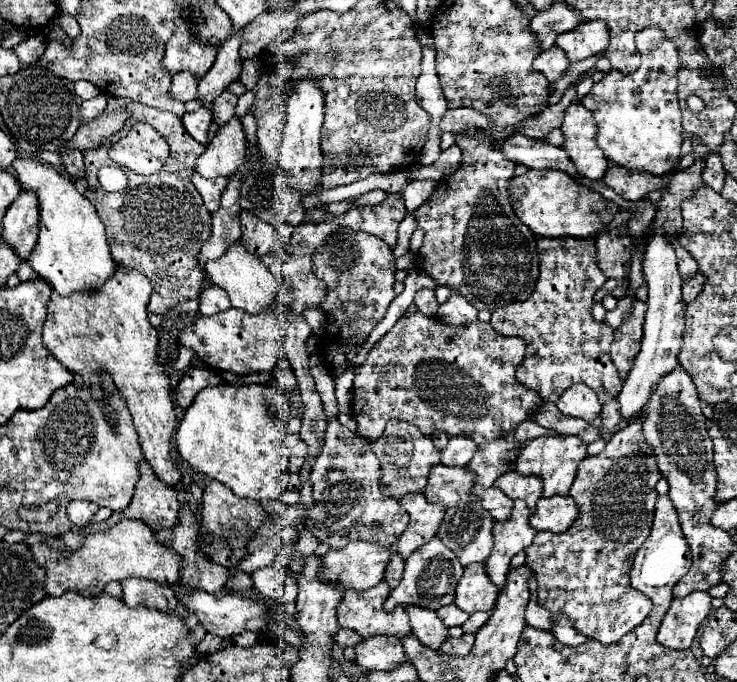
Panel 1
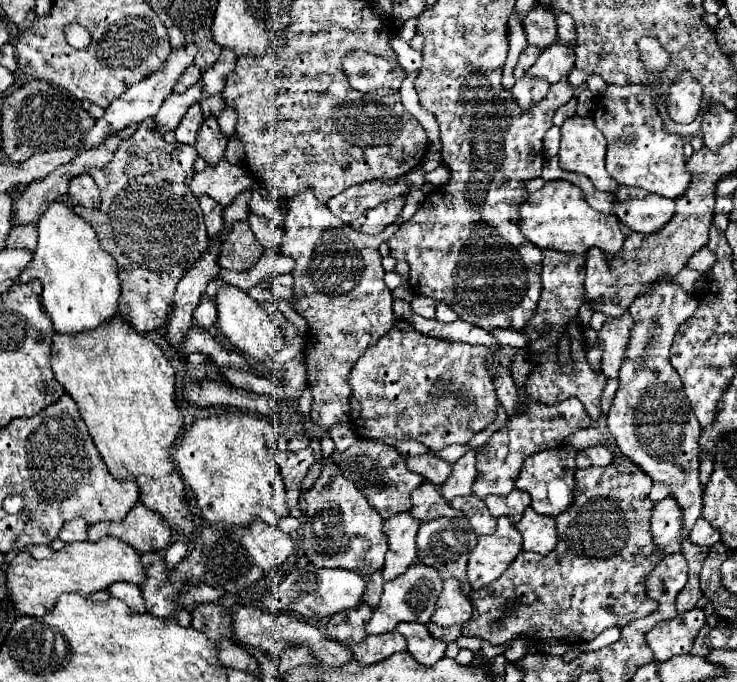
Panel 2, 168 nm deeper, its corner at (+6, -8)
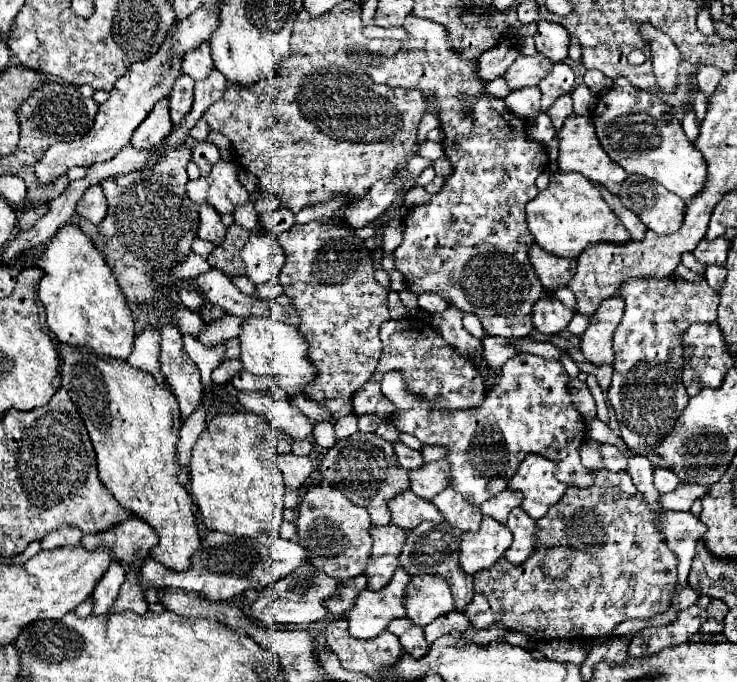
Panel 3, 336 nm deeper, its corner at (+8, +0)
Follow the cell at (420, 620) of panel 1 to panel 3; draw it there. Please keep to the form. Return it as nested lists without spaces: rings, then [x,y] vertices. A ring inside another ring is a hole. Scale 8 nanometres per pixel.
[[[397,618],[393,620],[389,626],[387,626],[389,632],[393,632],[401,644],[403,644],[403,650],[415,658],[419,656],[425,656],[427,650],[429,650],[429,644],[425,640],[425,634],[423,634],[423,628],[421,626],[415,626],[409,618]]]

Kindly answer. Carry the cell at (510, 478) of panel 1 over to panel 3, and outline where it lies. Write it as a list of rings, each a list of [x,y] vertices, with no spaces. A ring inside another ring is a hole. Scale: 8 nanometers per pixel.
[[[503,490],[499,496],[493,496],[491,500],[487,500],[479,510],[491,518],[495,518],[497,522],[507,522],[507,516],[513,508],[521,506],[523,494],[521,492],[513,492],[513,490]]]

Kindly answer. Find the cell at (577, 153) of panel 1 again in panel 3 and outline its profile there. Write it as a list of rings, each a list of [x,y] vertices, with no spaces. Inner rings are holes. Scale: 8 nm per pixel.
[[[571,114],[563,128],[559,130],[559,158],[557,158],[559,170],[561,172],[579,172],[583,174],[587,180],[591,180],[595,186],[605,186],[611,194],[619,194],[621,184],[627,178],[627,172],[623,172],[623,168],[619,168],[619,164],[615,164],[601,148],[597,136],[595,136],[595,126],[591,118],[585,116],[575,116]]]

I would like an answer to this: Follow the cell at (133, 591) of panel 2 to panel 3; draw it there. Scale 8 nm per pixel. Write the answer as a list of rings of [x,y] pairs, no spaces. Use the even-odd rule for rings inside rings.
[[[111,562],[107,572],[101,576],[99,584],[95,586],[95,592],[91,594],[95,616],[105,614],[111,608],[111,604],[115,602],[115,598],[119,594],[121,584],[123,584],[123,576],[125,576],[125,568],[119,562]]]

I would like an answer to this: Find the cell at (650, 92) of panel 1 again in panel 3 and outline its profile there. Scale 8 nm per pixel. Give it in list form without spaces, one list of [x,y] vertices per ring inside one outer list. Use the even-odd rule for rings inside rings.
[[[615,78],[611,90],[599,98],[593,110],[593,122],[599,144],[627,174],[641,174],[655,180],[687,204],[703,192],[707,182],[703,154],[687,140],[677,112],[657,94],[633,88],[627,78]]]

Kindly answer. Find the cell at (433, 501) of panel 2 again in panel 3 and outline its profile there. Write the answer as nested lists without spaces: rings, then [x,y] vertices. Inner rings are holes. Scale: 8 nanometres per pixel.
[[[411,490],[395,496],[395,500],[391,500],[389,508],[391,508],[391,522],[403,530],[413,530],[425,520],[429,520],[429,522],[443,520],[441,512],[431,502],[415,496]]]

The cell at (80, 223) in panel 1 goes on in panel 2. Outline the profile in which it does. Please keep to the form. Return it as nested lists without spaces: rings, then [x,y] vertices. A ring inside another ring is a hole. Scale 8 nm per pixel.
[[[53,202],[41,216],[39,244],[29,266],[19,274],[19,282],[41,280],[43,306],[57,332],[81,332],[101,326],[117,314],[117,300],[121,294],[117,264],[99,246],[93,226],[81,220],[79,214],[65,202]]]

